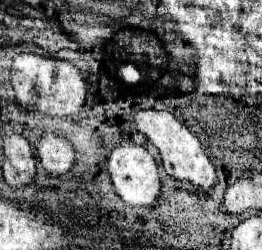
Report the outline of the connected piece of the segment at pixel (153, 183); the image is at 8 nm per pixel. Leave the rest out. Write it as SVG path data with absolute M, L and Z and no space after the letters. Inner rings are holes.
M140 144L116 146L108 156L108 172L116 194L128 206L152 206L160 196L156 160Z

